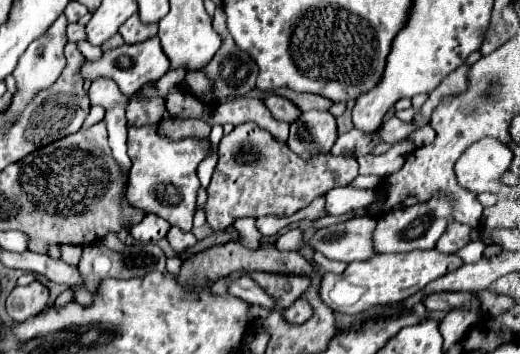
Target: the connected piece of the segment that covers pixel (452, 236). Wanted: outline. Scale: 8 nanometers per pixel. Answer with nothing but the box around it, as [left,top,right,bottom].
[435,223,471,253]

